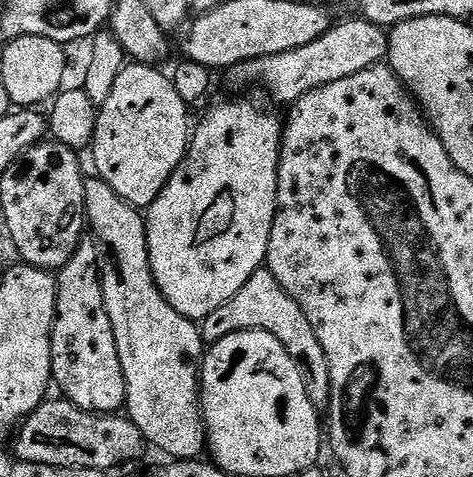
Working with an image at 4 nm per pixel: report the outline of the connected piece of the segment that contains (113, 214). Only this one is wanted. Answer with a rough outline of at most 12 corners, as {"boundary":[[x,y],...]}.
{"boundary":[[83,186],[126,416],[167,459],[207,449],[200,326],[161,295],[147,222]]}

